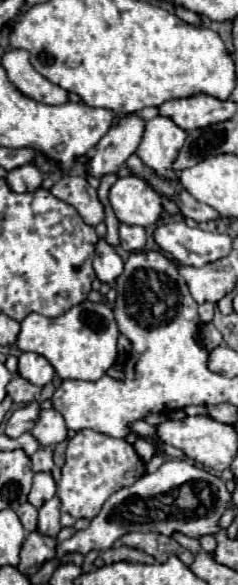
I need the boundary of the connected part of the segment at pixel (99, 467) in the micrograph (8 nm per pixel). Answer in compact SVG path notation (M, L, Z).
M83 429L73 439L69 439L63 477L59 481L57 497L61 499L61 511L75 519L93 519L105 499L109 499L121 487L133 485L145 473L145 465L133 445L123 439L113 439L109 435L99 435L97 431Z

